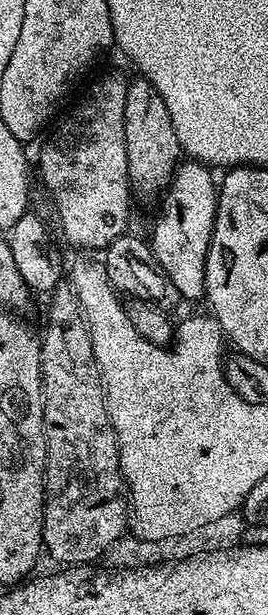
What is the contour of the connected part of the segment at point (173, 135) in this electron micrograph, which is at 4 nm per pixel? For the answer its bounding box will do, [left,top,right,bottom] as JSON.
[124,80,182,194]

